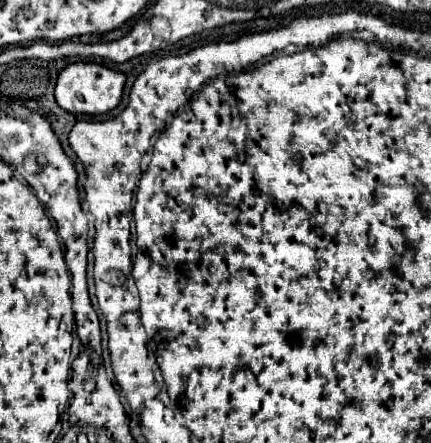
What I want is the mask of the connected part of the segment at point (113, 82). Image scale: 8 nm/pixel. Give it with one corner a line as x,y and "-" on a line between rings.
92,61
70,63
58,75
56,101
58,101
58,105
62,109
66,109
70,113
102,115
102,113
108,113
110,109
114,109
120,103
124,83
126,83
126,75
120,73
120,71
114,71
114,69
106,67
106,65
92,63

